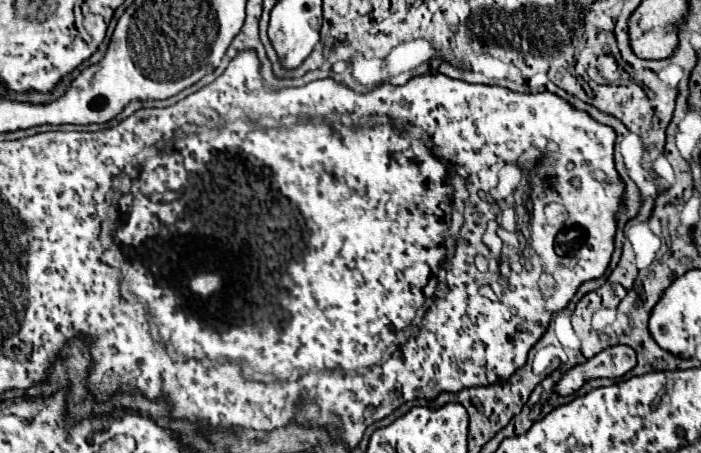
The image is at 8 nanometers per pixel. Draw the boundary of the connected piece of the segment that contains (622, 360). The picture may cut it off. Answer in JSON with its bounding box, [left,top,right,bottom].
[557,346,637,392]

